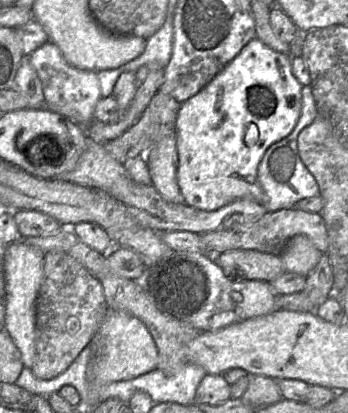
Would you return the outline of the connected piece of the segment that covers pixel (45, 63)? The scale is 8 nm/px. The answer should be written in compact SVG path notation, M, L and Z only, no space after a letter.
M51 40L44 43L28 56L43 86L46 107L77 125L95 120L94 111L102 97L98 72L83 70L69 64L60 48Z

